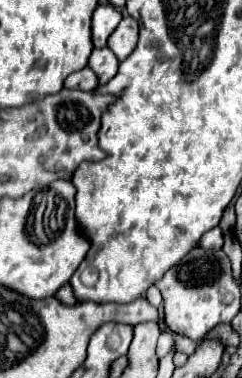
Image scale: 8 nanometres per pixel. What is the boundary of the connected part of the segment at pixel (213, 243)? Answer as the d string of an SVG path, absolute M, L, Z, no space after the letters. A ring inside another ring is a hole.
M214 227L200 237L198 247L202 247L202 249L222 249L222 243L224 243L222 231L220 231L220 227Z

